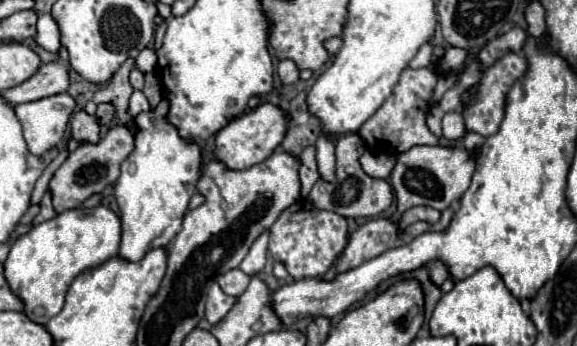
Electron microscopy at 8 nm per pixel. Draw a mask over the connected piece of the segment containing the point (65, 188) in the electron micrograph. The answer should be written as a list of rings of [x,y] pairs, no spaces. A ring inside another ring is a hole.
[[[118,124],[108,130],[108,134],[98,144],[84,144],[78,150],[74,150],[66,162],[56,170],[56,174],[50,180],[54,210],[60,214],[70,208],[78,208],[86,198],[92,194],[100,194],[108,184],[114,184],[120,176],[120,164],[122,160],[134,150],[134,134]]]

